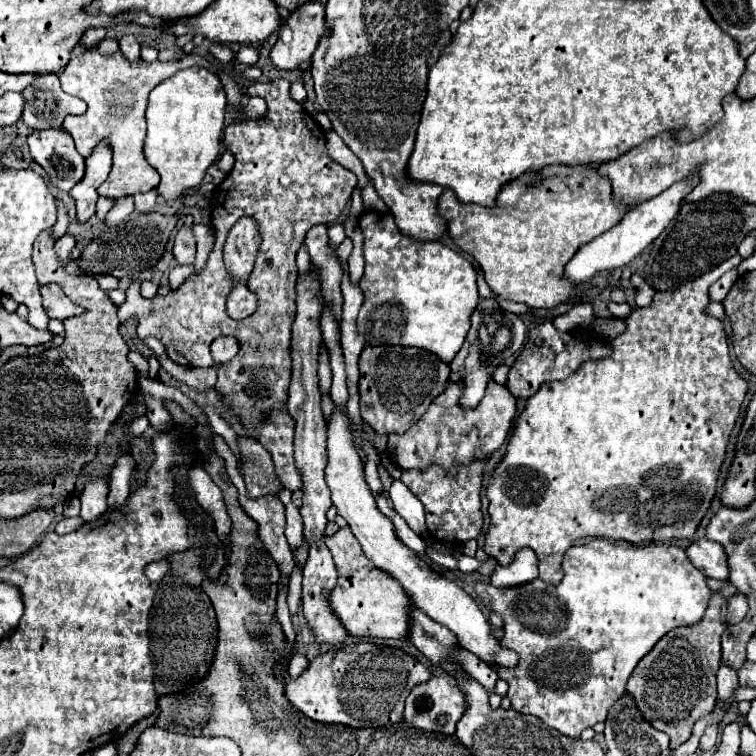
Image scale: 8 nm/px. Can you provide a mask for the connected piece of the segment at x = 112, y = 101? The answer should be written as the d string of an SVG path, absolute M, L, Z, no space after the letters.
M98 47L74 51L68 67L60 73L60 81L62 81L64 93L76 95L88 103L88 111L78 117L74 117L74 115L66 117L64 131L68 131L72 135L76 149L82 157L88 157L100 139L110 139L112 149L114 149L114 165L112 165L108 179L98 187L100 195L120 199L120 197L150 191L158 185L160 175L156 171L152 171L152 167L148 165L148 161L144 159L144 153L142 153L144 135L146 135L144 113L146 113L148 93L158 83L162 83L164 79L174 75L176 71L180 71L184 67L192 67L192 65L200 65L200 67L206 67L208 71L216 73L224 85L228 105L232 105L234 109L240 109L240 101L246 95L242 89L242 83L200 55L184 55L178 61L146 63L144 59L138 59L132 63L122 55L120 49L110 57L100 55Z

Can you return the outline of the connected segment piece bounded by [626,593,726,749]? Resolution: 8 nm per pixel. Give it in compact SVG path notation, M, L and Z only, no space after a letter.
M712 593L710 605L706 609L706 615L700 623L692 625L692 627L678 627L674 631L670 631L668 635L664 635L654 649L636 665L636 669L632 671L628 683L626 683L626 693L632 695L638 711L644 715L644 719L656 727L658 731L664 731L670 737L670 747L676 749L682 743L688 741L690 733L692 733L692 725L702 719L704 715L708 715L714 707L716 701L716 671L720 667L720 637L726 629L726 601L722 599L720 593Z

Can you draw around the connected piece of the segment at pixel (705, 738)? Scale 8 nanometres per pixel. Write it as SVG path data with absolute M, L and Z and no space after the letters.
M722 717L704 729L704 735L700 739L700 749L704 749L704 751L716 749L716 745L718 745L718 729L720 729L718 725L720 723L722 723Z

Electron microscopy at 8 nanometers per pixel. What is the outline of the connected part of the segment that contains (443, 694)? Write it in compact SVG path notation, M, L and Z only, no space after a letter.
M432 677L430 681L416 685L412 689L412 693L408 695L404 721L410 723L416 729L454 735L456 723L460 721L460 715L464 715L464 707L466 707L464 691L460 691L460 687L456 687L456 683L452 683L452 679L448 679L448 677Z

